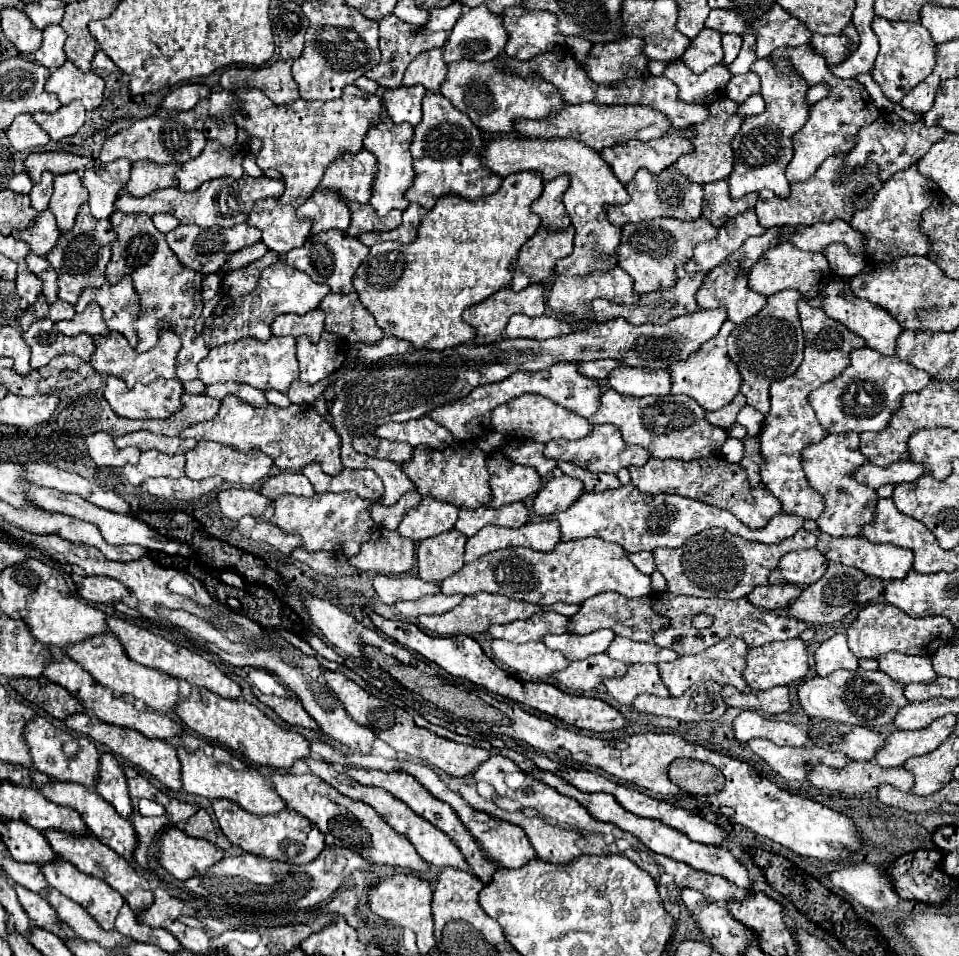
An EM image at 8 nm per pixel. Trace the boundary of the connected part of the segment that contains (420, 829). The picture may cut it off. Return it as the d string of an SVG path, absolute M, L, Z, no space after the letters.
M307 757L305 763L309 765L311 773L321 777L325 783L333 785L339 793L355 799L355 801L361 801L361 803L367 803L371 805L397 833L403 833L411 843L413 847L417 849L419 857L435 867L455 867L455 869L463 869L463 871L469 871L469 865L465 863L465 859L461 857L457 845L453 845L453 841L449 837L445 837L443 831L439 831L435 825L431 825L429 821L423 821L423 817L415 815L413 809L407 809L407 805L403 805L403 801L399 801L397 797L393 797L391 793L387 793L385 789L375 789L375 787L365 787L365 785L359 785L355 779L347 777L343 771L339 771L339 767L331 765L331 763L325 763L325 761L317 761L317 759L311 759Z

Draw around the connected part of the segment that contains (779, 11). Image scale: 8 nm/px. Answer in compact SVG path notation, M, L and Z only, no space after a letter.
M773 5L769 13L753 23L757 33L757 57L769 57L779 47L809 45L813 33L801 25L797 17L791 17L781 5Z

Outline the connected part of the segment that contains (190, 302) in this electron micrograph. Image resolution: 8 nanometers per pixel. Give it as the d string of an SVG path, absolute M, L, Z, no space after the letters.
M115 211L111 215L111 225L117 233L117 241L113 243L111 261L105 269L105 279L109 283L119 281L123 275L131 275L133 285L139 293L143 315L135 321L135 329L139 333L139 345L137 351L143 353L157 345L159 333L163 331L159 327L161 321L171 325L171 331L177 335L185 335L189 331L189 339L181 339L181 351L177 355L177 371L175 377L179 381L193 381L197 377L197 365L203 357L207 357L209 349L195 333L195 323L201 315L203 301L201 301L201 273L195 273L193 269L187 269L185 265L179 265L179 259L169 249L165 235L155 229L151 217L147 213L123 213Z

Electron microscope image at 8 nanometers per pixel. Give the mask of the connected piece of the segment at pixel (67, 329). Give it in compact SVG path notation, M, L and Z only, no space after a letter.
M89 303L83 313L75 313L73 319L59 321L55 325L63 335L69 337L75 337L79 333L87 333L91 337L109 333L109 329L103 321L103 313L101 313L97 303Z

